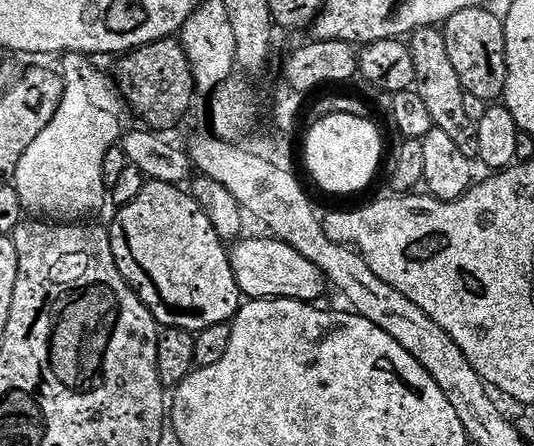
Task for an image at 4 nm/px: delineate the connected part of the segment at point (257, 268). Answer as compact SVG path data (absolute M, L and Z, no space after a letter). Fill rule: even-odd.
M272 236L266 238L244 238L231 247L232 267L236 273L236 283L245 299L297 298L300 302L319 303L326 277L322 270L299 254L290 244L277 241Z

